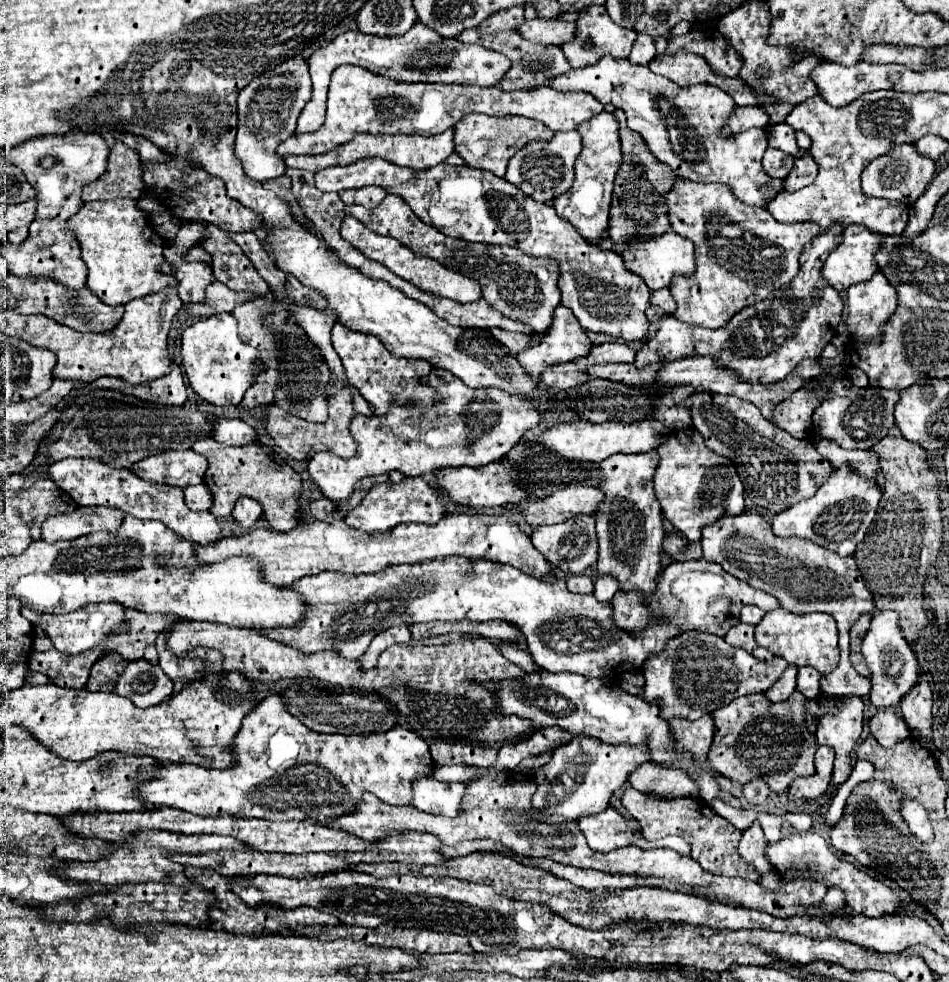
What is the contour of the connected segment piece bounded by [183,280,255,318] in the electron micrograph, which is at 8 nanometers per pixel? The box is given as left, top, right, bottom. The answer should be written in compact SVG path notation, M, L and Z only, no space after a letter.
M211 282L205 290L205 302L199 304L183 304L183 308L197 318L205 318L211 314L219 314L219 312L231 312L239 302L247 302L249 298L255 298L249 292L233 292L231 288L225 288L225 284L221 282Z

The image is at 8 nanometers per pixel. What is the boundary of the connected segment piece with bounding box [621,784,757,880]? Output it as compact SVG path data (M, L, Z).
M627 784L621 796L621 804L633 818L639 820L641 834L647 840L659 840L669 834L677 834L691 844L691 858L697 860L703 870L721 876L745 876L757 880L757 872L753 872L749 864L737 856L737 842L741 840L741 832L725 818L715 814L711 806L707 806L701 798L661 798L655 794L639 792Z

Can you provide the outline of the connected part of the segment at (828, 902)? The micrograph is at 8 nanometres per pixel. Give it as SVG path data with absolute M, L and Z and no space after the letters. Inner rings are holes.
M829 888L823 904L831 912L837 912L837 908L845 908L845 896L841 896L841 890L839 888Z

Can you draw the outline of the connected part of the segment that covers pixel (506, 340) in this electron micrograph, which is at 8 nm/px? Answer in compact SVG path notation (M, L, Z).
M491 328L491 334L493 334L493 338L497 338L503 346L507 346L509 352L513 352L513 354L525 350L525 348L531 344L531 340L533 340L531 334L507 332L507 330L501 330L501 328Z

